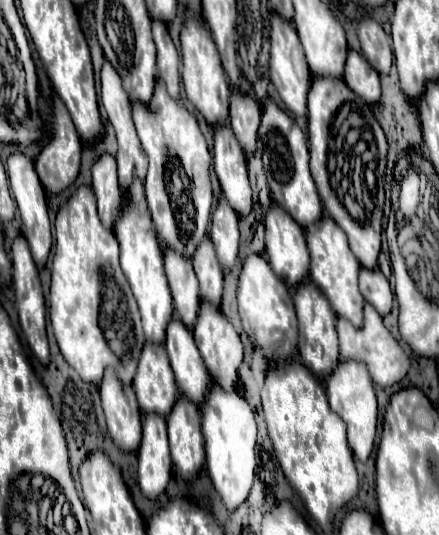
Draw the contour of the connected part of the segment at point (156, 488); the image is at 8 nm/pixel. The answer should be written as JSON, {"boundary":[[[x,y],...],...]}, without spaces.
{"boundary":[[[144,414],[142,430],[142,444],[138,450],[138,484],[144,496],[158,498],[172,478],[166,418],[160,414]]]}

